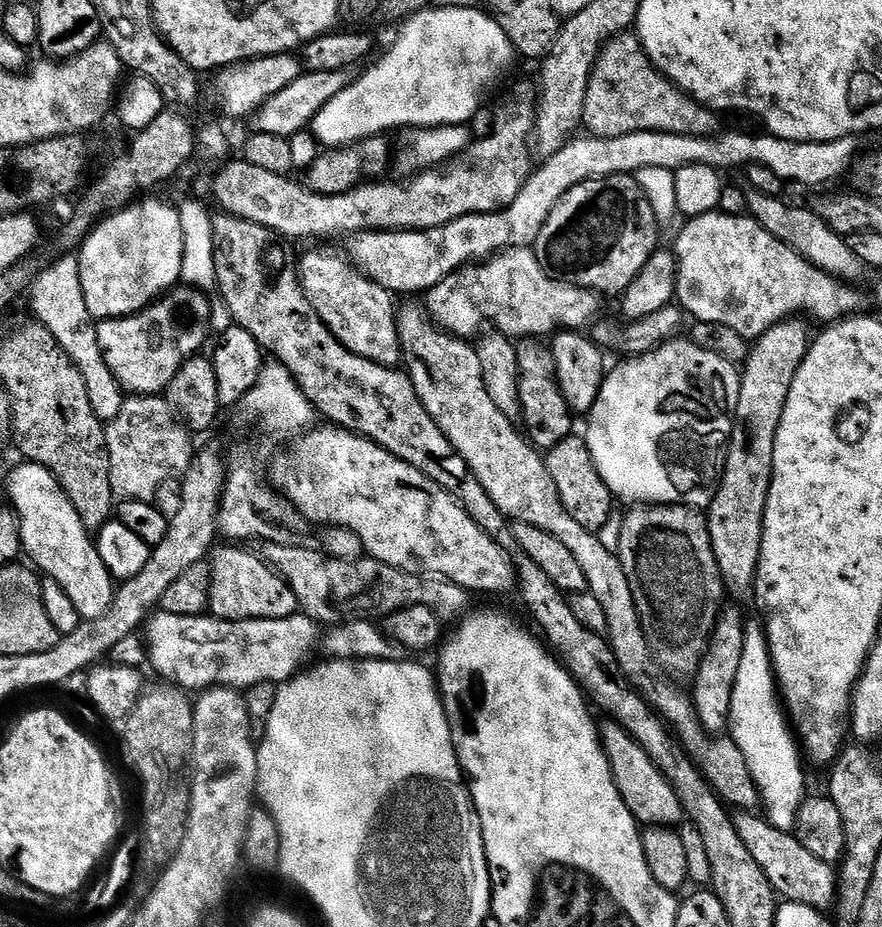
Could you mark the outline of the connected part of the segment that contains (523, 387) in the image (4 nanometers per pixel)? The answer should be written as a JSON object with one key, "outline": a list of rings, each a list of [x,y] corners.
{"outline":[[[524,342],[521,348],[515,349],[516,367],[520,394],[520,412],[524,415],[524,424],[528,427],[526,436],[537,449],[547,450],[558,442],[573,435],[573,413],[569,412],[566,402],[560,398],[556,387],[556,371],[552,368],[552,353],[540,342]]]}

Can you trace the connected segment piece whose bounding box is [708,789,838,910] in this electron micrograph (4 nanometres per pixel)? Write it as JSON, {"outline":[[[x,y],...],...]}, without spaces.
{"outline":[[[713,789],[708,791],[710,802],[716,806],[728,828],[737,832],[743,845],[745,855],[752,858],[753,862],[770,879],[774,889],[781,892],[783,899],[795,904],[806,904],[821,910],[835,903],[838,894],[838,874],[831,863],[820,860],[816,855],[806,850],[802,840],[770,826],[767,819],[760,819],[752,812],[740,812],[732,817],[724,802]]]}

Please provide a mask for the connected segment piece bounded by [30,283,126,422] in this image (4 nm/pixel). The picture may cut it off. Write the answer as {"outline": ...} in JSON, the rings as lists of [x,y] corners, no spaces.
{"outline":[[[79,283],[76,286],[76,290],[66,288],[66,292],[62,292],[62,296],[56,298],[54,302],[56,304],[50,306],[52,312],[50,312],[48,320],[44,318],[44,314],[38,308],[30,308],[31,313],[51,333],[61,351],[64,352],[68,360],[79,371],[80,376],[84,380],[84,385],[87,386],[89,402],[91,402],[96,417],[102,422],[112,420],[117,416],[118,410],[124,405],[126,396],[120,383],[110,374],[109,367],[106,366],[106,362],[101,354],[101,347],[98,346],[94,322],[89,311],[86,310],[86,302],[82,294],[81,284]]]}

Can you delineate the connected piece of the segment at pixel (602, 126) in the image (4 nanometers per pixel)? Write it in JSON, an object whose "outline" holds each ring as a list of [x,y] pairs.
{"outline":[[[616,35],[600,49],[588,78],[582,121],[593,137],[614,139],[638,131],[709,137],[716,118],[715,111],[681,92],[652,65],[635,35]]]}

